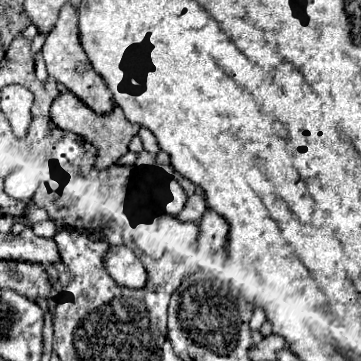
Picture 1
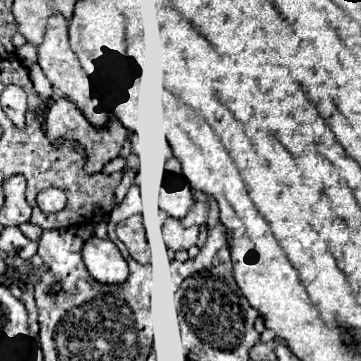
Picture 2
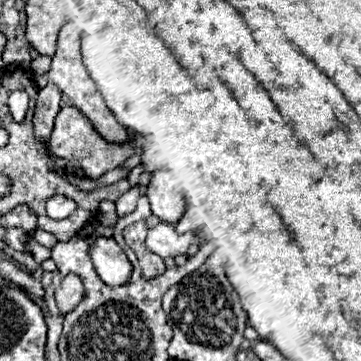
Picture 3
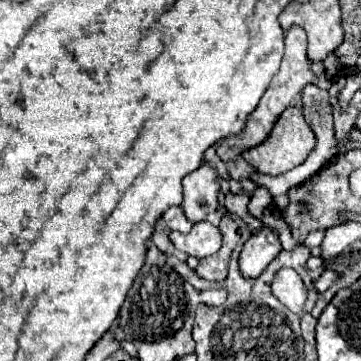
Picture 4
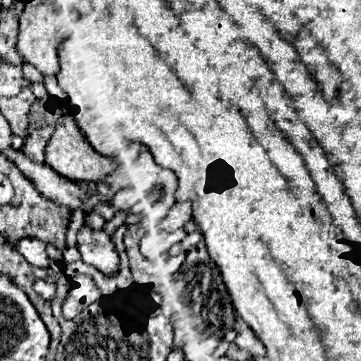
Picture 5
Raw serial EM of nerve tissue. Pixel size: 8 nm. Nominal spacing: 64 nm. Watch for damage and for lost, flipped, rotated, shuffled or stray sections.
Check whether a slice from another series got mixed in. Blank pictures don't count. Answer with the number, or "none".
none

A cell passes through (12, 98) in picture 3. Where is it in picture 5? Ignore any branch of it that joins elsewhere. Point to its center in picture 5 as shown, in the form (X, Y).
(8, 81)

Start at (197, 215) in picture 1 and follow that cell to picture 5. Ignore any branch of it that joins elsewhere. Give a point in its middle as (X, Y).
(182, 213)

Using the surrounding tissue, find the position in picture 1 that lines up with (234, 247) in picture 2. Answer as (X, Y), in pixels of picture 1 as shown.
(224, 246)

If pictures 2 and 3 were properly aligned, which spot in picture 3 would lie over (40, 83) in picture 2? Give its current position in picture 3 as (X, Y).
(49, 87)

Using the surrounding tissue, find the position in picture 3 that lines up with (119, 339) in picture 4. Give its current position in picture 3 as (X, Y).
(243, 343)

